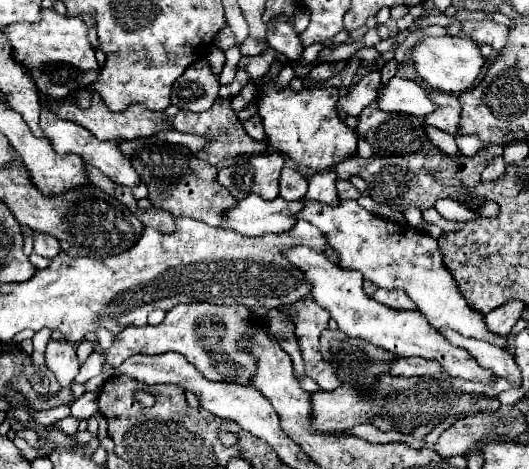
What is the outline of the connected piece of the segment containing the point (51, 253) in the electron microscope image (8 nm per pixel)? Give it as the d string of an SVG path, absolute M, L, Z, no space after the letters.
M34 232L34 252L40 256L46 256L46 258L54 258L60 252L60 244L50 234Z

